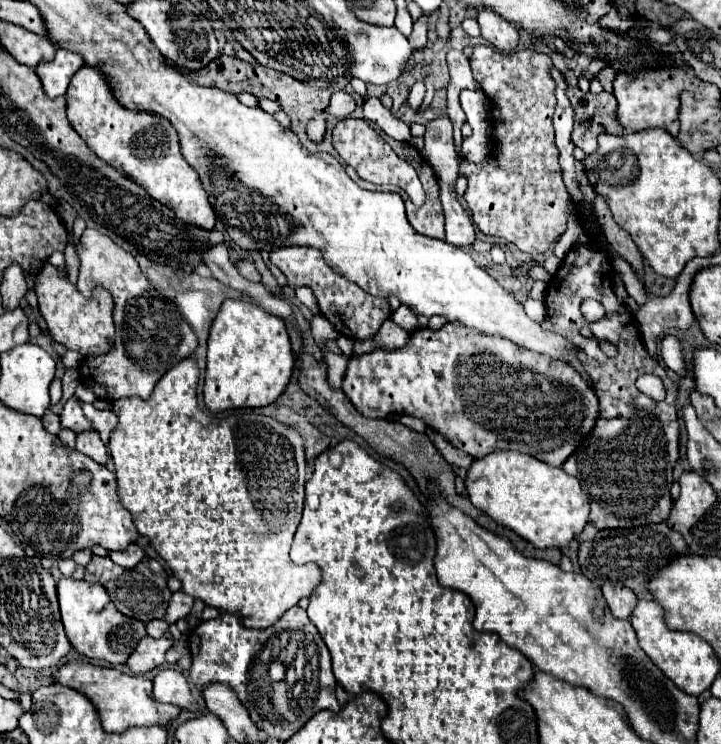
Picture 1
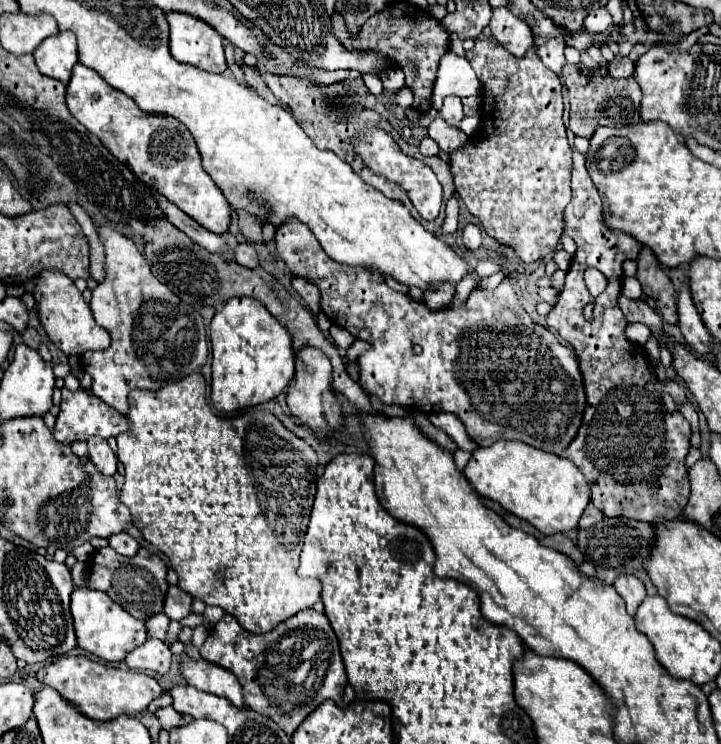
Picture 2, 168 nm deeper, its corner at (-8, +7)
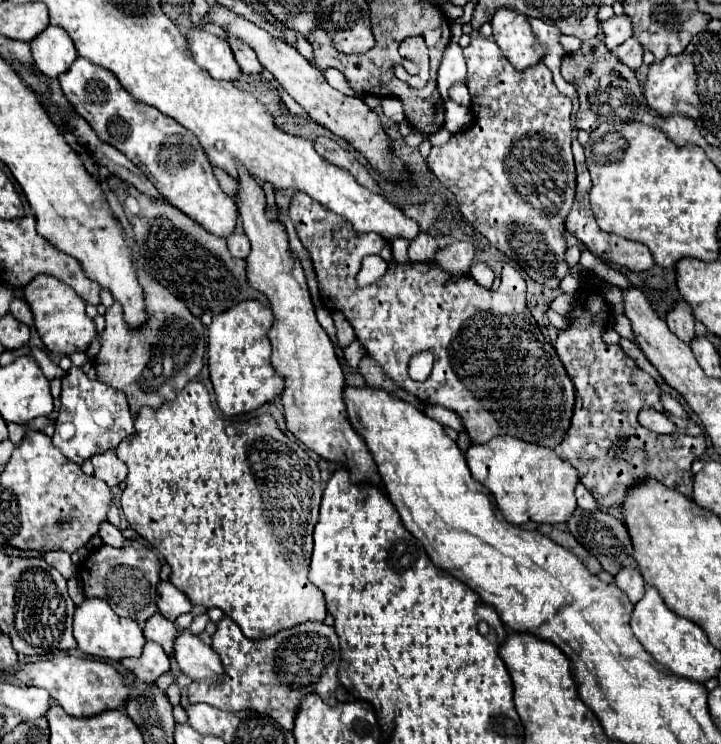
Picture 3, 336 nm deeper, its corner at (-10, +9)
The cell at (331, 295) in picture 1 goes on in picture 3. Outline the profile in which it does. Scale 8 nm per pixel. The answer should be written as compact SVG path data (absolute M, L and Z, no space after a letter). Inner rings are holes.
M304 192L292 196L288 216L294 222L304 248L310 252L324 306L330 312L344 312L360 344L398 386L418 396L424 404L440 404L456 412L462 418L470 440L476 444L484 444L498 434L508 434L546 448L556 448L562 442L574 410L574 386L564 372L560 358L556 358L556 350L546 342L540 326L532 318L526 306L526 282L514 266L504 266L502 286L496 292L478 286L470 274L450 276L436 262L388 264L382 278L360 288L356 284L356 274L362 268L362 258L376 254L390 262L390 242L374 232L360 236L348 220L328 212L328 208L316 204L316 200ZM424 350L432 352L434 368L426 382L414 382L408 376L408 362L412 354Z

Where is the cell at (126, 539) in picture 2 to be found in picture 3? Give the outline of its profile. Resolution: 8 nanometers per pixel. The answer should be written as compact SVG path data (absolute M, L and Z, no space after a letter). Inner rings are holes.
M102 522L102 524L100 524L100 532L98 532L98 536L102 538L104 544L108 544L108 546L116 546L116 548L124 542L124 536L120 534L120 530L118 530L116 526L112 526L110 522Z

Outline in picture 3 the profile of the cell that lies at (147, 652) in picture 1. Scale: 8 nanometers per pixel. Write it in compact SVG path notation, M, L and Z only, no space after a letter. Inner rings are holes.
M146 642L144 654L140 658L124 658L122 666L130 670L140 682L156 682L158 676L170 670L170 660L158 644Z

